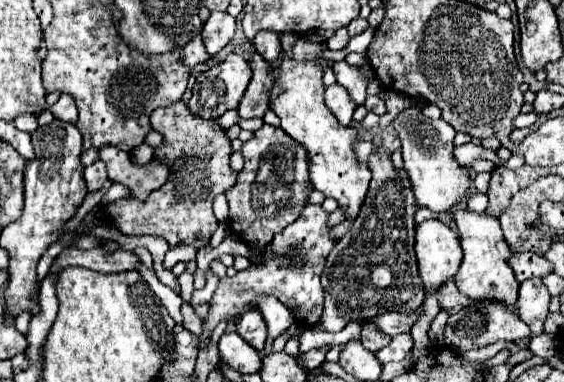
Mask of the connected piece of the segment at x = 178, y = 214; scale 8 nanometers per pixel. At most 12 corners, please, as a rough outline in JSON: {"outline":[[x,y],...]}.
{"outline":[[184,101],[156,109],[154,161],[146,201],[102,207],[122,235],[208,245],[212,201],[238,177],[218,119]]}

